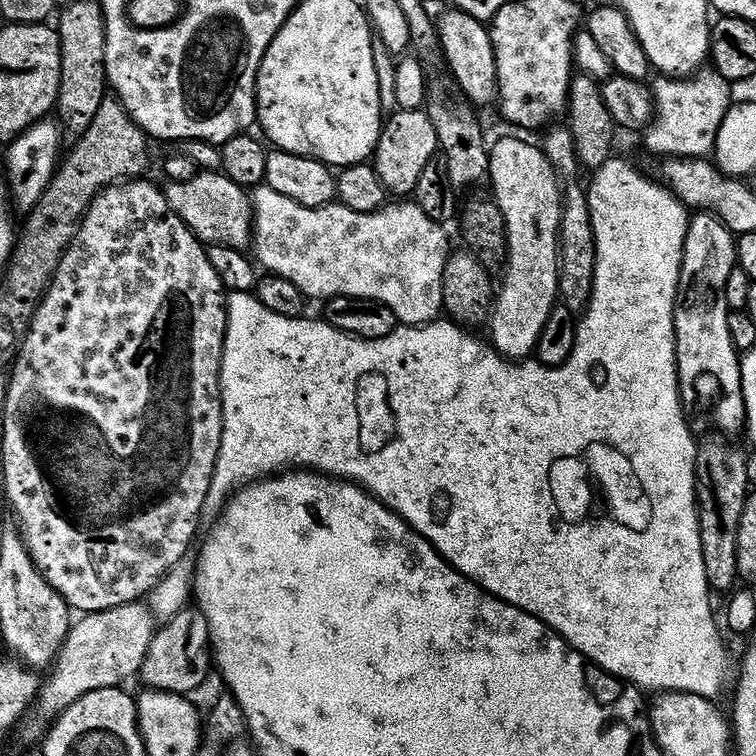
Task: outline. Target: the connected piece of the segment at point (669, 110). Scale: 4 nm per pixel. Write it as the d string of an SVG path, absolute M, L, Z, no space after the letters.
M708 71L695 78L661 75L656 78L660 80L651 81L654 119L647 125L648 133L644 136L644 144L654 155L660 156L659 158L699 160L715 153L720 127L734 103L733 85L723 80L719 72Z

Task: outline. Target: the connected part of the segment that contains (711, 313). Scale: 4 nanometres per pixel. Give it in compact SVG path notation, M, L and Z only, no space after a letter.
M704 210L691 217L684 243L684 270L680 274L680 295L676 309L676 357L680 367L680 393L685 401L697 400L704 408L716 408L712 416L718 427L732 432L746 424L744 375L740 369L741 353L736 353L732 337L733 313L728 307L730 274L738 266L738 240L719 215Z

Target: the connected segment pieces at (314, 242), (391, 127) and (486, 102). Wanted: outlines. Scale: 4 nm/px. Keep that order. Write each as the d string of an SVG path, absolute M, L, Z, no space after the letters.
M257 186L251 189L250 203L254 217L254 244L256 240L254 260L265 273L281 276L290 282L294 282L294 286L298 286L298 290L302 290L305 297L312 299L313 296L314 299L321 300L321 302L334 300L337 296L348 296L352 300L374 300L391 310L397 321L404 326L435 324L441 319L442 313L445 311L444 271L448 265L450 255L448 236L444 233L445 229L441 225L435 224L415 202L392 202L396 204L389 203L387 206L379 208L376 212L355 212L339 202L327 204L325 208L307 208L290 198L285 198L283 194L278 194L278 190L267 186Z
M395 111L385 119L380 129L380 141L374 153L374 167L378 178L393 197L408 198L415 193L418 178L422 178L422 170L430 166L430 162L440 152L440 139L436 133L434 122L430 122L427 111L402 112Z
M459 10L451 11L438 20L439 49L444 50L444 60L464 91L463 99L477 109L488 108L491 104L493 107L500 95L500 87L491 31L486 27L485 21L470 18L470 14Z

